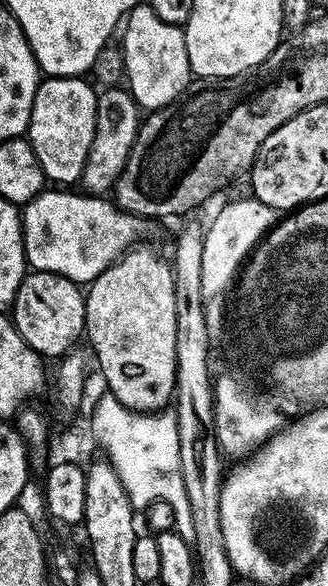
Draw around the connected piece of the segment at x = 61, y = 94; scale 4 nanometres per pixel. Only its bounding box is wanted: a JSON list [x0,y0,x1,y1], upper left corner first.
[27,76,97,186]

